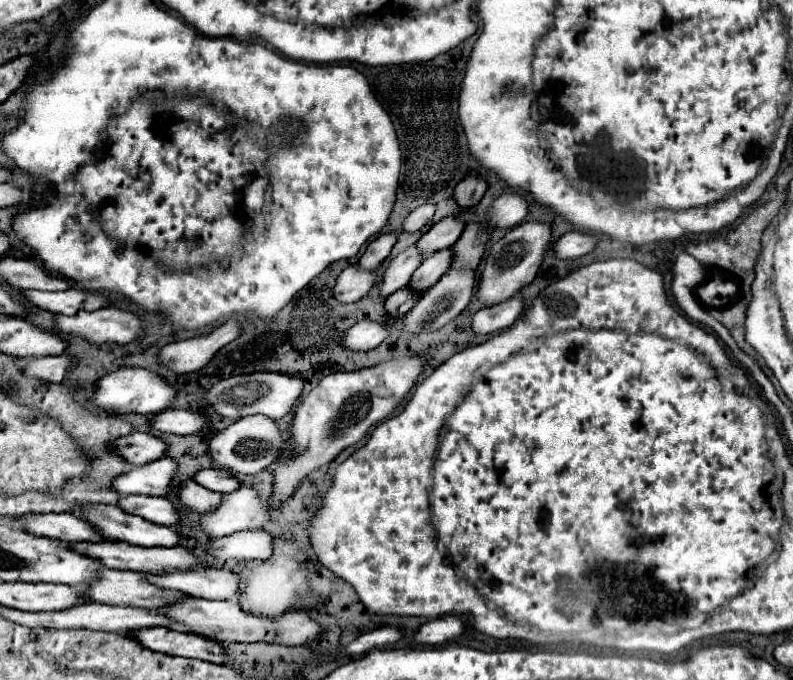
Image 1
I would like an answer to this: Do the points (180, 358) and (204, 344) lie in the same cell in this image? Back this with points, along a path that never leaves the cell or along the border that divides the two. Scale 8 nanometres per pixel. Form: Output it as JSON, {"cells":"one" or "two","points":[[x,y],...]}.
{"cells":"one","points":[[192,351]]}

